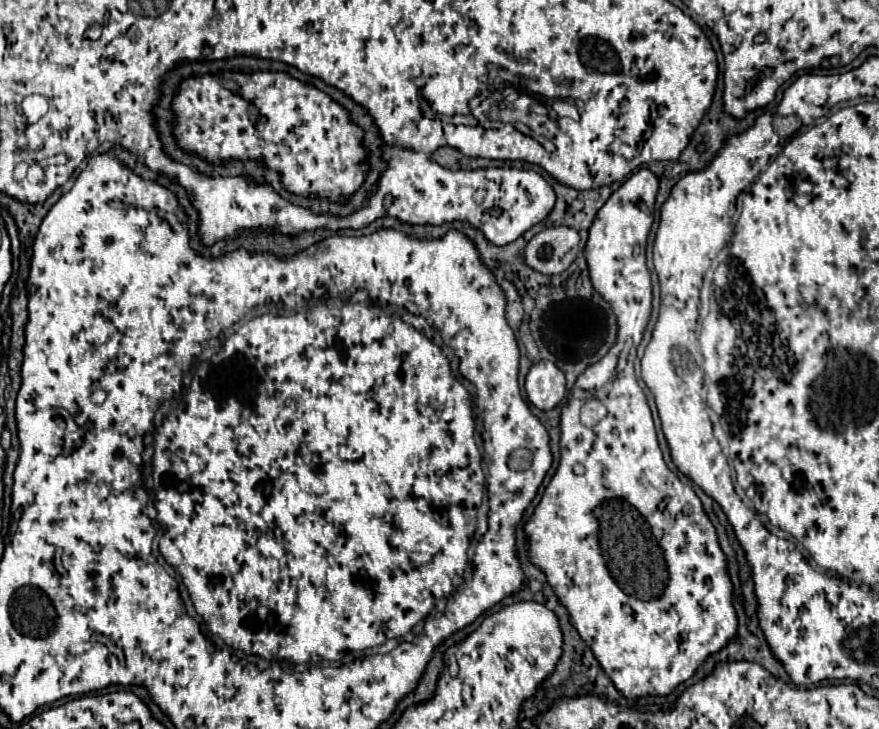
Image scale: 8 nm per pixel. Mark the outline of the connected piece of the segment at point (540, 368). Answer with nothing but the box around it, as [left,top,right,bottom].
[525,362,565,410]

